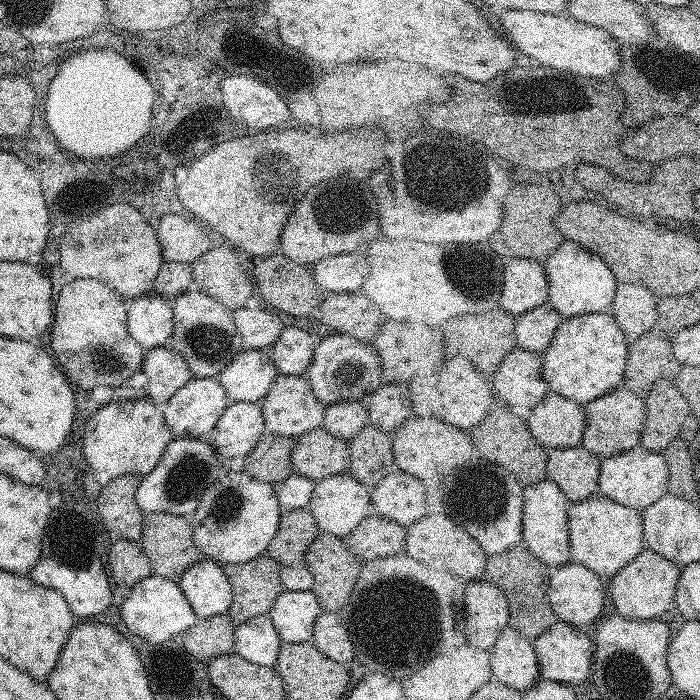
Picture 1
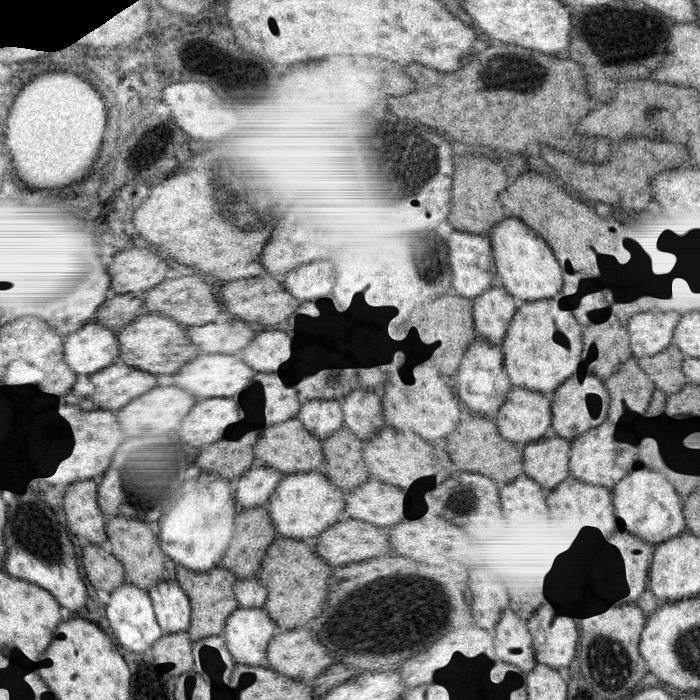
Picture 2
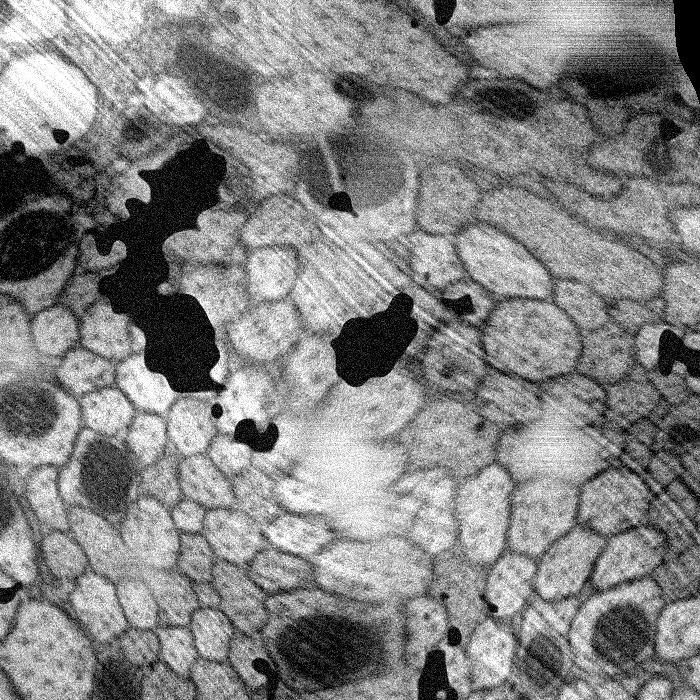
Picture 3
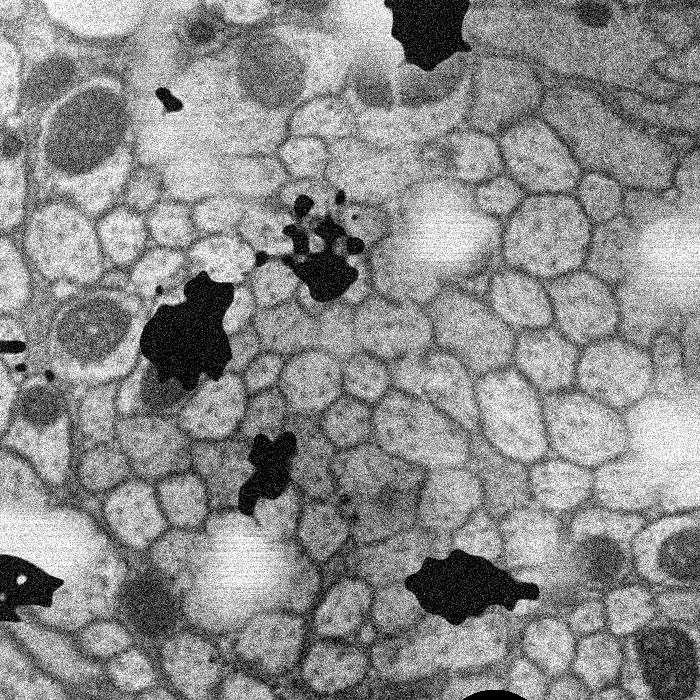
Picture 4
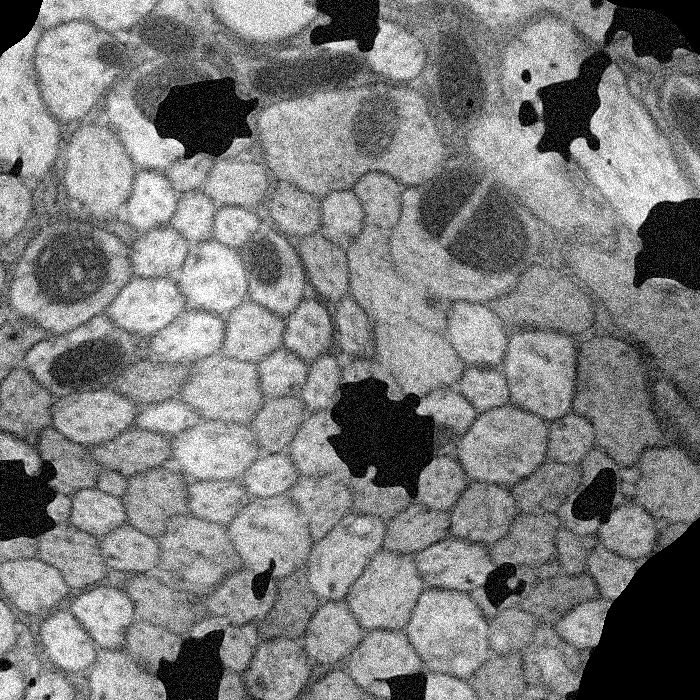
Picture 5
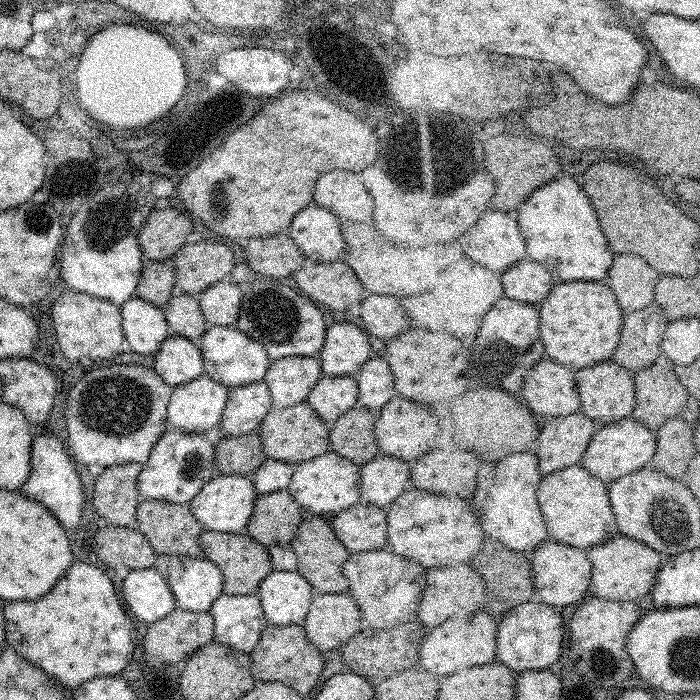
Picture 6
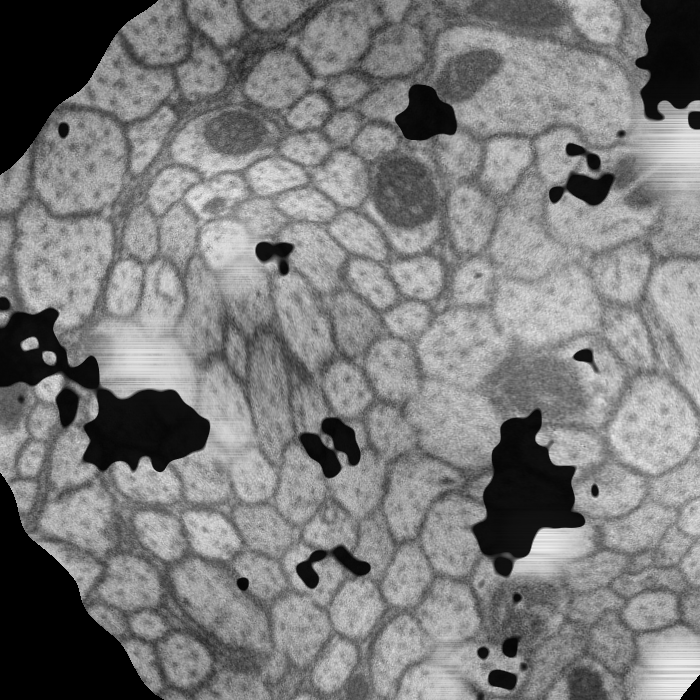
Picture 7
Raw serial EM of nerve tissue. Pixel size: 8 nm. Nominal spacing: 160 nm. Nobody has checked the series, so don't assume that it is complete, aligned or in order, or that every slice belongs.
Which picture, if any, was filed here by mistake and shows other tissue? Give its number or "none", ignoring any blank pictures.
none

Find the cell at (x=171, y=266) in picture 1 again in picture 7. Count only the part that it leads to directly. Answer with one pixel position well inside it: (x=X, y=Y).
(x=343, y=89)

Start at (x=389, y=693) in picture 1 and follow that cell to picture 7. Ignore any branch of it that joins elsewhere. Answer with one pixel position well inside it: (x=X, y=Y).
(x=210, y=535)

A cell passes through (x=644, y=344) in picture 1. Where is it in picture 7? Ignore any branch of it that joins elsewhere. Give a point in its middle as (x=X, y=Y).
(x=679, y=488)

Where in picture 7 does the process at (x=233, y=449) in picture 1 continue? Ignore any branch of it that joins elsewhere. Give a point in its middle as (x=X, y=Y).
(x=306, y=203)

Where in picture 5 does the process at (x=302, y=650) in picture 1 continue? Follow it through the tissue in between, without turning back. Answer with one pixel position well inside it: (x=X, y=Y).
(x=68, y=549)

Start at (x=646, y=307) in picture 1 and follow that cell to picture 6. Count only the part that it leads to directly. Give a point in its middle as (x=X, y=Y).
(x=635, y=282)

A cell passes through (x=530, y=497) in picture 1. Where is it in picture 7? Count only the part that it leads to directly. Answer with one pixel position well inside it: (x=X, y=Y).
(x=415, y=484)

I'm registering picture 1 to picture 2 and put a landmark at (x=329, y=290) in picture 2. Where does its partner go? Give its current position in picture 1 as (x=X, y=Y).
(x=348, y=283)

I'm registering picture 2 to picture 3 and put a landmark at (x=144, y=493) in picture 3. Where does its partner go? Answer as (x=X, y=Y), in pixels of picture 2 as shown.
(x=193, y=479)

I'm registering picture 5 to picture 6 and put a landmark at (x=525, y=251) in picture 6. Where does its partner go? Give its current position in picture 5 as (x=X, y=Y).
(x=496, y=353)

